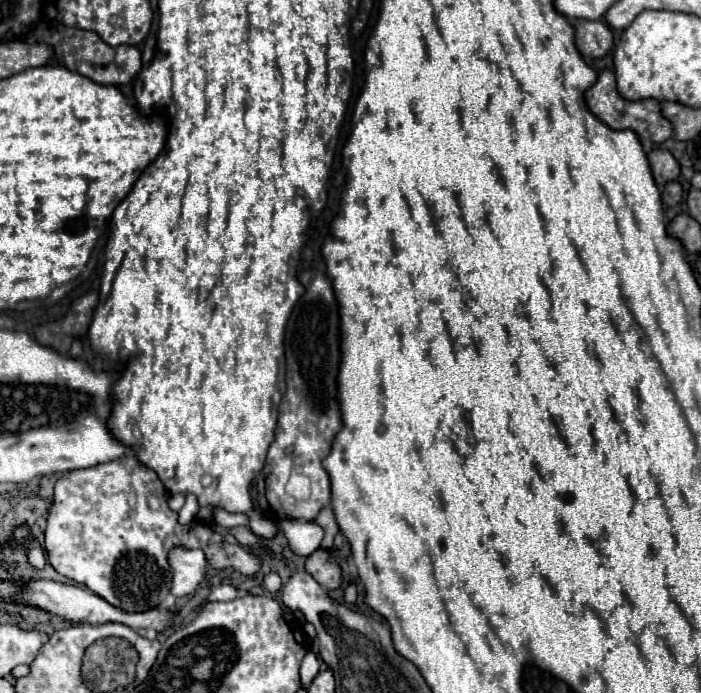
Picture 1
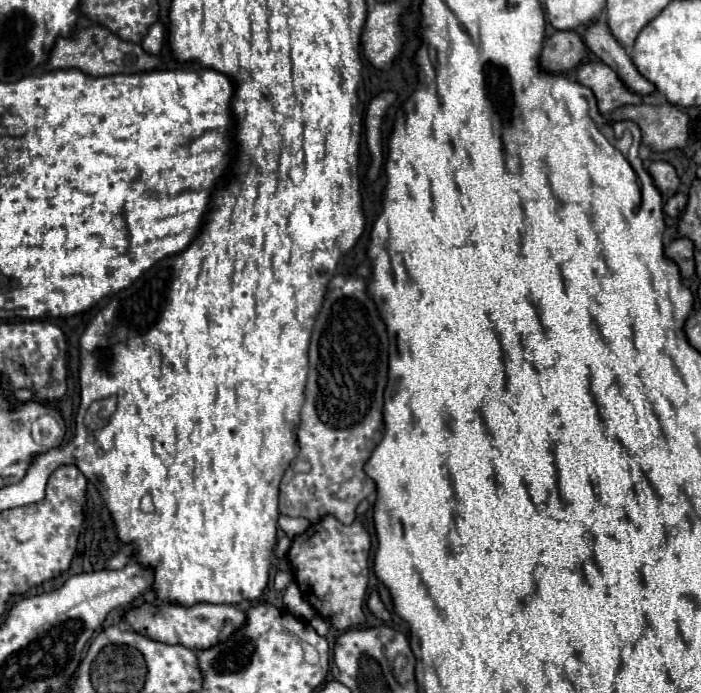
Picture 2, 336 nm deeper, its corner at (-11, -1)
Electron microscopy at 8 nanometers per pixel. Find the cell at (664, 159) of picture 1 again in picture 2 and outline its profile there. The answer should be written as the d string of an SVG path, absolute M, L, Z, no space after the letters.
M653 162L649 166L649 174L657 186L657 190L661 192L663 198L671 198L677 188L679 188L679 178L675 174L675 168L667 162Z

